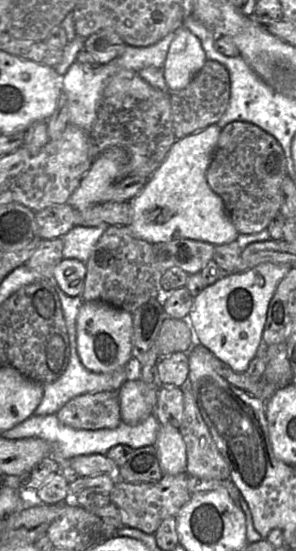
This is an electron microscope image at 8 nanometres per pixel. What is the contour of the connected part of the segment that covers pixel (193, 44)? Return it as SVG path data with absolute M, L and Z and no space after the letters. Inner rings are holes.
M181 26L170 44L162 68L169 92L184 89L207 61L200 39Z

